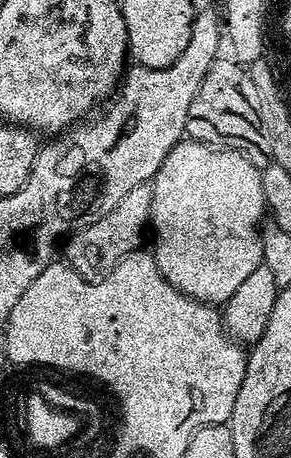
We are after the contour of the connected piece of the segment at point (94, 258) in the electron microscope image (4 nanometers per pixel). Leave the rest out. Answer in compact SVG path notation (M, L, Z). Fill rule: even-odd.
M150 183L137 186L137 190L129 190L121 202L105 218L97 218L89 226L80 228L66 237L61 252L65 255L65 262L74 272L81 274L86 280L95 280L107 275L123 261L123 257L136 251L143 240L143 231L146 233L151 218L151 203L153 194Z

